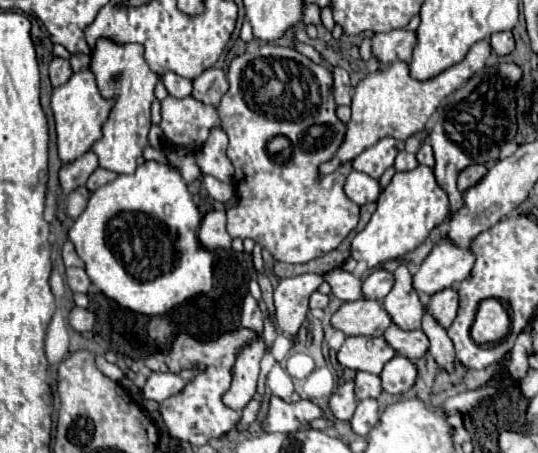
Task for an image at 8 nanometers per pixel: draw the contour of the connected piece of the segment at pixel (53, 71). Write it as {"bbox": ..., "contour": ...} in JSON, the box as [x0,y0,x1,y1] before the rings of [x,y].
{"bbox":[49,58,73,88],"contour":[[[53,58],[53,62],[49,64],[49,78],[51,78],[51,86],[57,88],[61,84],[65,84],[69,80],[69,76],[73,76],[71,64],[69,60],[63,58]]]}

